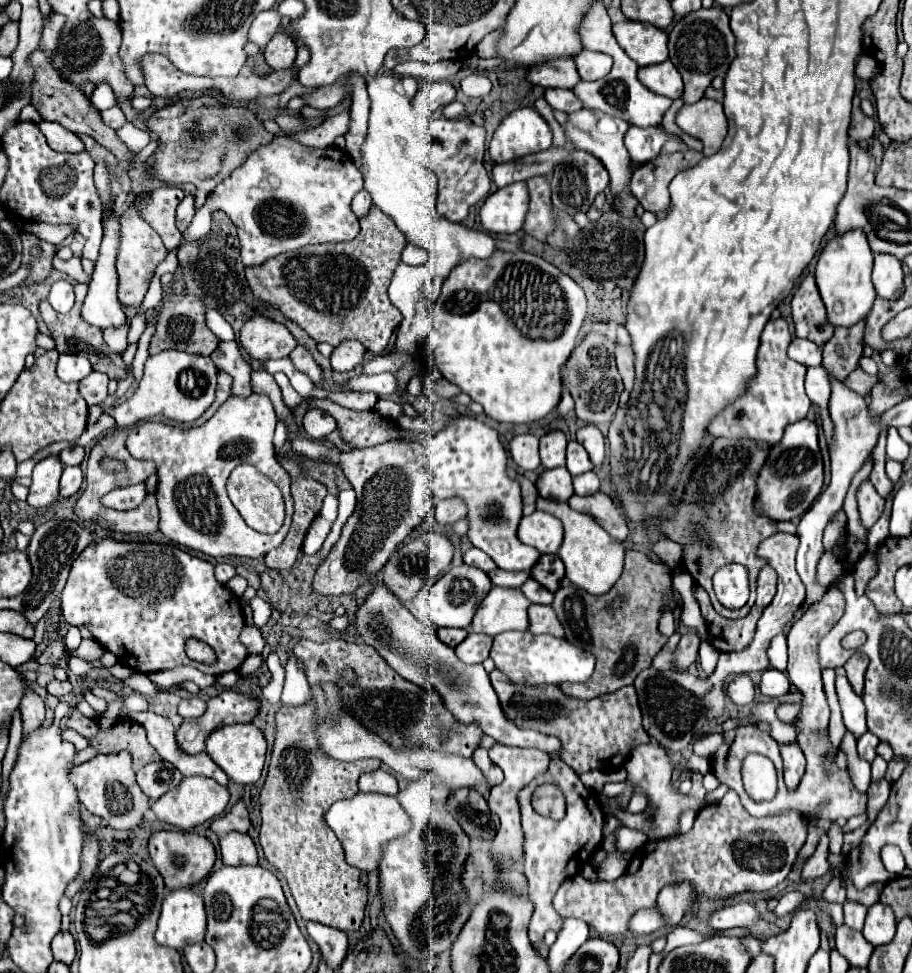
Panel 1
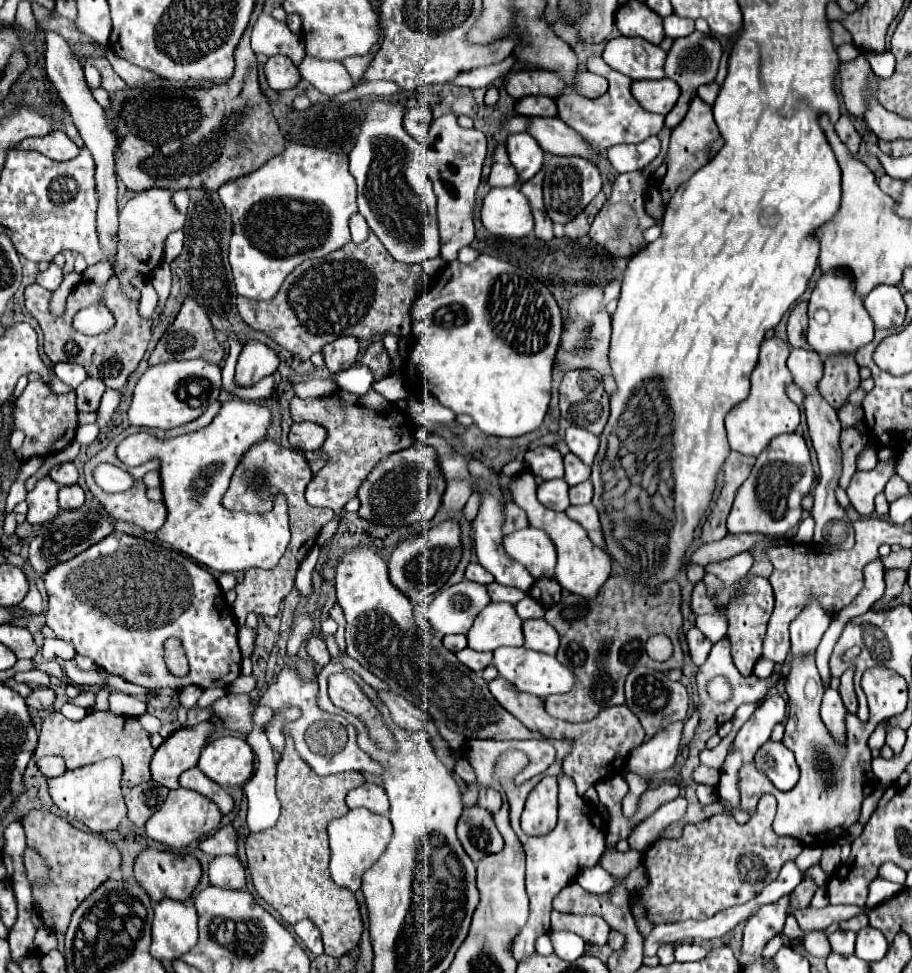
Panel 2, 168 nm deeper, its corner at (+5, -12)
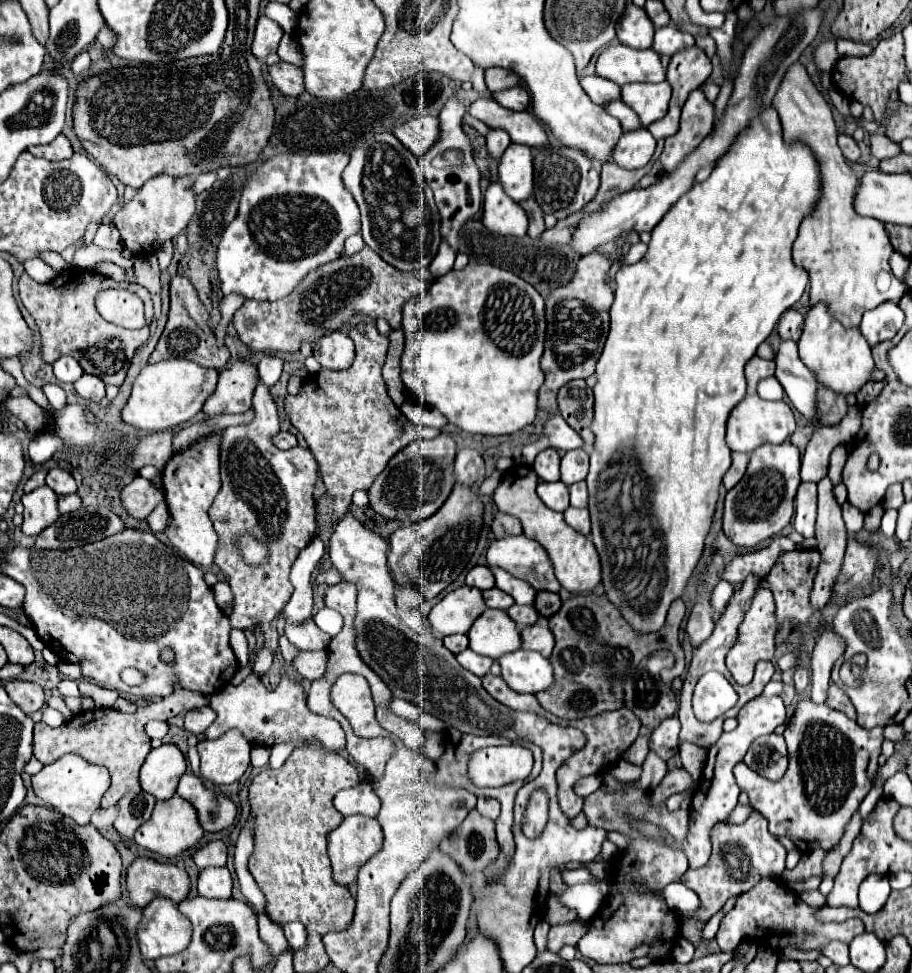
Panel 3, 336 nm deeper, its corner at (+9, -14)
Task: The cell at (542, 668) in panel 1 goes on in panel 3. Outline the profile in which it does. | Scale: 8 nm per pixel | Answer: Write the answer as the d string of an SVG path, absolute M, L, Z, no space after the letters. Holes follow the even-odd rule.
M515 650L497 658L501 666L501 678L507 686L521 694L537 694L555 684L553 666L547 658L531 650Z

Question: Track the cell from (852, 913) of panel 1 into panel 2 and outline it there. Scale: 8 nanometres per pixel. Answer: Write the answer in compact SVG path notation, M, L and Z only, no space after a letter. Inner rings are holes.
M837 930L829 936L829 944L831 944L833 952L837 952L841 956L851 956L853 948L855 948L855 932Z

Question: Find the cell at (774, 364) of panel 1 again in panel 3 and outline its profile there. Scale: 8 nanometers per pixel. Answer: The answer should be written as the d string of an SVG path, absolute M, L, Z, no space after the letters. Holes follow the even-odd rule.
M753 356L745 366L745 378L747 378L747 394L745 398L731 410L727 420L727 446L733 452L753 452L761 444L781 444L795 432L795 416L787 402L769 402L761 400L757 394L757 384L763 378L769 378L775 374L775 362L773 360L761 360L759 356Z

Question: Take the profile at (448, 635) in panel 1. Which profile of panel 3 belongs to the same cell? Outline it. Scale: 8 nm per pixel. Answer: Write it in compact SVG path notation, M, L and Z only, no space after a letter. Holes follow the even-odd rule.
M453 634L453 636L445 636L443 638L443 644L447 650L451 650L453 654L459 654L461 650L467 648L467 636L463 634Z

